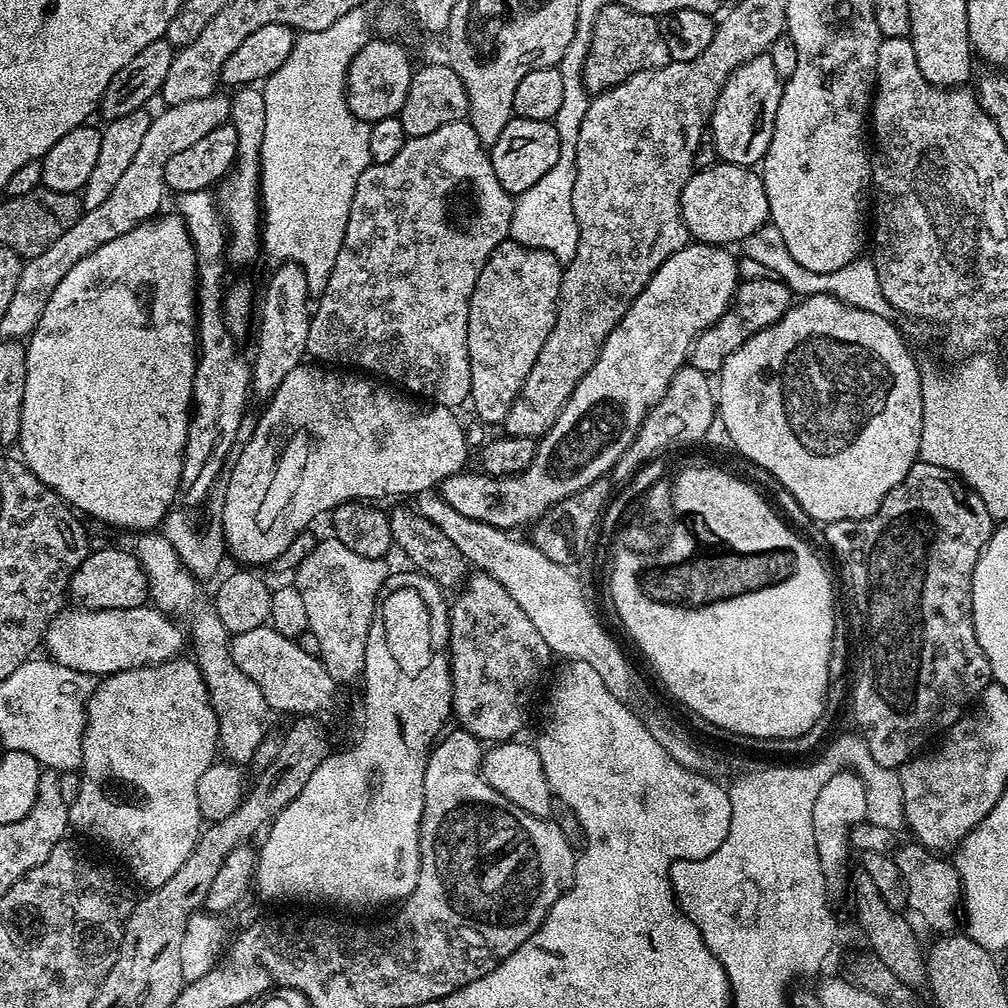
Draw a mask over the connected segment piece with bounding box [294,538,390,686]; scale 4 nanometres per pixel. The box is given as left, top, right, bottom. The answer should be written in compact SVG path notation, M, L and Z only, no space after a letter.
M335 538L321 539L310 555L302 561L294 574L294 584L300 596L305 601L308 629L317 635L321 644L319 658L326 666L330 678L334 678L337 685L344 686L348 682L356 681L364 670L365 640L372 625L373 614L376 612L376 602L379 600L381 586L390 574L390 568L384 560L364 558L343 546Z

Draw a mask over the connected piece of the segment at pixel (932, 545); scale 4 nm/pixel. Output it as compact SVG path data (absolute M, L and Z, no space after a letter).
M917 459L916 463L910 466L906 478L902 478L902 482L898 482L898 486L894 486L894 490L890 490L886 498L882 498L874 514L861 520L834 522L827 525L823 531L829 546L832 547L833 554L840 559L840 576L844 579L845 586L852 591L857 610L864 615L864 653L860 656L860 669L856 672L856 685L852 688L850 711L857 715L859 735L867 744L874 762L878 762L878 766L899 769L901 764L912 759L925 747L923 744L931 736L939 737L947 733L952 724L958 722L960 717L965 715L966 710L971 709L979 701L986 686L993 683L990 662L982 646L978 646L978 638L974 630L972 579L974 566L978 566L978 558L988 545L988 539L994 531L994 521L990 510L986 510L986 502L982 502L982 498L978 498L976 491L969 488L960 477L942 466L934 466L930 462Z

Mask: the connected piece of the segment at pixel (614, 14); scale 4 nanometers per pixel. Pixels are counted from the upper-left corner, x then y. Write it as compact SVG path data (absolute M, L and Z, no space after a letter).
M610 2L594 22L594 38L584 63L584 86L589 93L599 94L626 82L647 68L660 68L669 63L666 42L662 42L660 25L653 17L630 10L623 2Z

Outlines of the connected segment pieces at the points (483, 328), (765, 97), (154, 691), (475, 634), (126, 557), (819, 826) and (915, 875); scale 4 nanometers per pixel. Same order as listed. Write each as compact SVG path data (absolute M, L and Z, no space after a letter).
M514 239L499 241L492 253L479 265L478 282L474 282L474 294L470 294L470 314L466 326L466 346L470 358L470 405L477 412L479 423L485 426L503 425L510 406L526 382L526 374L534 362L538 362L538 350L542 350L546 338L556 321L556 303L560 300L560 283L564 277L561 261L546 250L527 248Z
M771 55L750 58L750 62L729 74L718 94L710 121L710 140L723 163L756 166L763 161L770 138L774 138L774 122L783 93L784 84L774 70Z
M177 658L163 661L160 664L146 664L140 668L122 670L111 676L105 676L93 687L92 696L88 699L88 721L84 723L84 737L82 738L82 779L78 798L68 806L68 823L73 829L85 832L104 844L109 844L118 855L124 859L126 867L132 871L132 876L140 884L145 884L145 889L160 888L174 875L190 858L194 846L198 842L202 831L202 817L198 810L198 778L206 774L206 770L218 756L218 722L208 697L208 687L202 678L200 668L195 659Z
M473 571L465 579L455 596L456 601L453 599L448 609L448 625L450 626L450 634L448 635L448 668L452 672L452 716L454 720L460 723L457 725L463 731L474 734L482 742L511 741L513 738L519 737L516 735L524 728L524 719L528 716L528 703L531 702L532 695L536 692L536 683L543 678L544 667L547 666L548 659L550 659L548 647L546 642L542 640L542 634L538 634L538 630L534 628L534 622L530 622L530 618L522 610L522 606L518 606L514 602L514 598L506 590L506 586L502 586L502 582L498 582L489 572Z
M100 548L89 551L88 557L74 570L68 583L67 599L77 608L98 610L125 610L142 607L150 600L148 579L131 550Z
M851 770L839 772L834 778L830 778L830 782L826 782L826 786L822 786L822 790L818 790L818 798L812 811L810 835L819 871L821 868L828 876L843 874L844 863L848 860L848 852L850 853L852 830L865 823L867 818L866 786L855 772Z
M919 842L911 843L912 844L901 843L894 853L894 859L898 866L898 874L902 874L902 882L906 882L908 908L910 909L911 915L915 917L917 921L920 919L926 927L933 928L936 934L951 933L953 929L955 929L952 927L956 924L956 912L958 916L958 909L962 904L961 876L959 870L951 859L933 852L932 849L924 847L924 845Z

